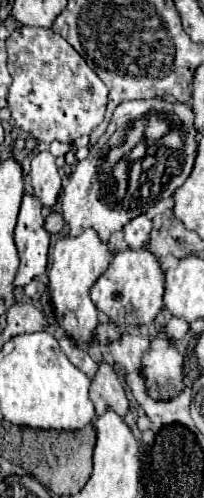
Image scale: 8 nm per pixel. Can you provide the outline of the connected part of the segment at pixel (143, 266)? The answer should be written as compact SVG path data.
M127 249L115 253L107 271L95 281L91 287L91 301L121 329L151 325L157 313L163 309L163 283L165 277L161 263L151 251Z

